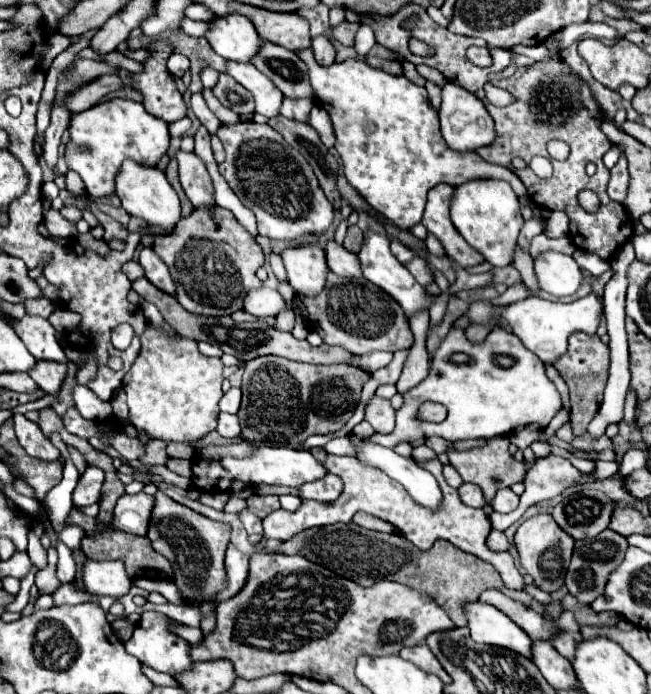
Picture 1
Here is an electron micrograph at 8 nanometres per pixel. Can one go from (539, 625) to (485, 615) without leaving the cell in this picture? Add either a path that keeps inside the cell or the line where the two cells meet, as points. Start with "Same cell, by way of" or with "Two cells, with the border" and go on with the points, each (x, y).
Two cells, with the border (478, 601), (498, 608), (503, 614), (511, 618), (519, 628), (522, 628), (534, 643)

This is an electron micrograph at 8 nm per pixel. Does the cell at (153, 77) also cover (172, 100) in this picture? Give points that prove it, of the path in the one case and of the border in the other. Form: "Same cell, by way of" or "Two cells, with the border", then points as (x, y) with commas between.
Same cell, by way of (159, 91)

